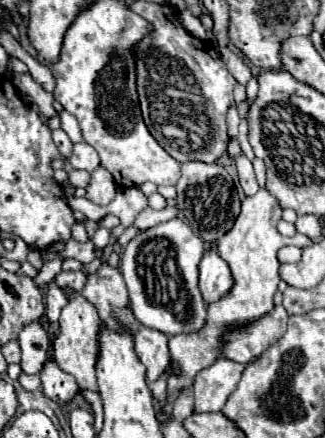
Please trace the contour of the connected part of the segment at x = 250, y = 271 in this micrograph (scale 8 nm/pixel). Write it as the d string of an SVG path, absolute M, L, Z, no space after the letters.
M259 188L257 194L247 196L241 204L241 214L235 220L233 228L217 242L219 256L229 264L235 286L231 292L215 302L209 304L207 310L207 324L203 330L197 334L179 334L169 338L169 350L171 350L171 360L179 362L181 374L169 378L169 404L167 410L171 408L173 400L177 398L181 388L187 388L193 384L195 374L207 366L211 366L221 352L221 338L229 328L235 328L239 324L247 324L251 320L261 318L263 314L273 310L273 294L277 292L277 284L281 280L279 276L279 260L277 260L277 250L291 244L289 238L281 236L277 230L277 222L281 220L281 206L273 194L269 194L267 188Z

